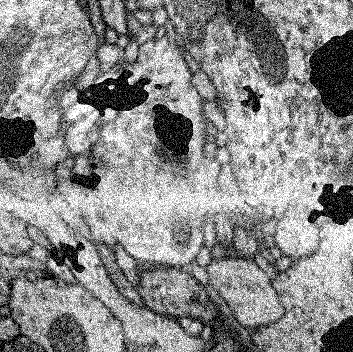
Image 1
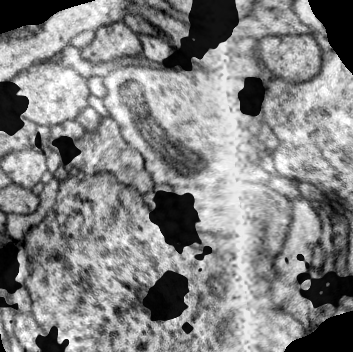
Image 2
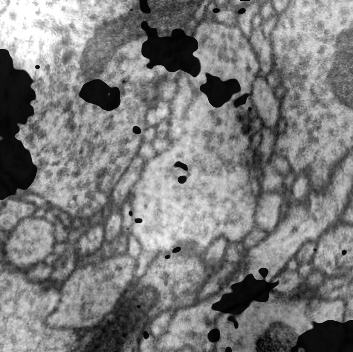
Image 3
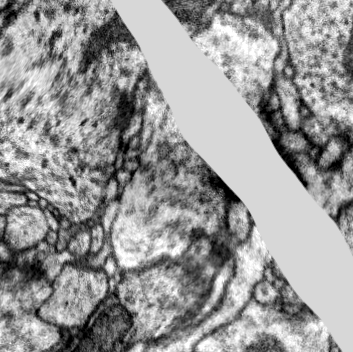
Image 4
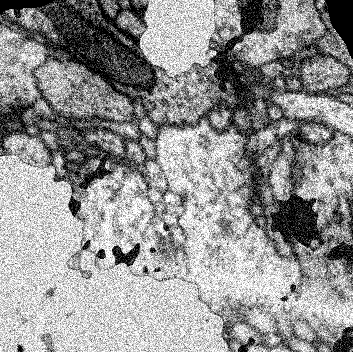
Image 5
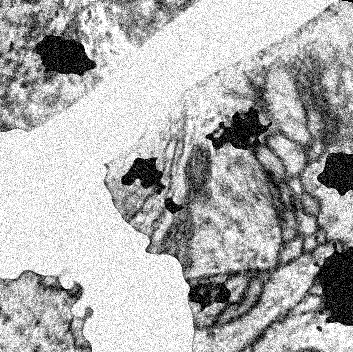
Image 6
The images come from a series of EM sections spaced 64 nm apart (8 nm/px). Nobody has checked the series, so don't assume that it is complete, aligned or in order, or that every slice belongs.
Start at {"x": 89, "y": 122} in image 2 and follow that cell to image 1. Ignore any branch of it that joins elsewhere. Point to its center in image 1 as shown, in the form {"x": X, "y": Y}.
{"x": 224, "y": 231}

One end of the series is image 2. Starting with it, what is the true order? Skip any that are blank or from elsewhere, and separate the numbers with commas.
2, 6, 1, 3, 4, 5

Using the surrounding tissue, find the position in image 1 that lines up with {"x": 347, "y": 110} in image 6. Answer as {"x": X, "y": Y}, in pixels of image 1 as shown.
{"x": 46, "y": 82}

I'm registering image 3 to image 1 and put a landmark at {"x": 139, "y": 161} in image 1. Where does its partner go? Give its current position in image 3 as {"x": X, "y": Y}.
{"x": 217, "y": 175}

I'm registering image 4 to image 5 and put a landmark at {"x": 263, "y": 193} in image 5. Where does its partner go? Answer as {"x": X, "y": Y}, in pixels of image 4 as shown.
{"x": 273, "y": 118}

